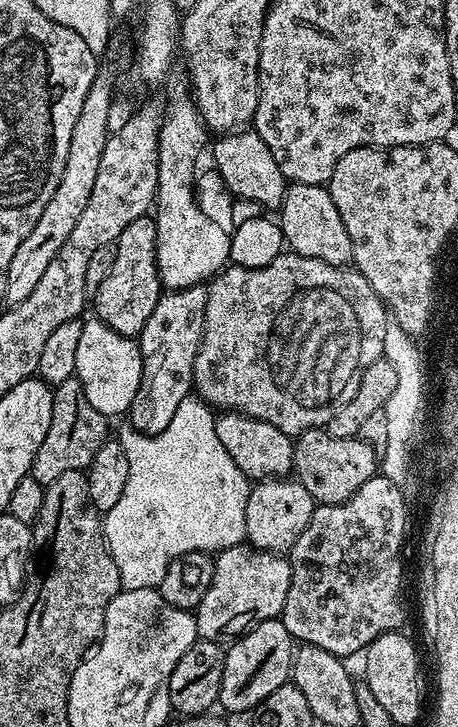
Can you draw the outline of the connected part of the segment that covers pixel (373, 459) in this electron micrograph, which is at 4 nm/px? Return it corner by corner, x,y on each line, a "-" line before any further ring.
311,428
295,437
292,445
295,479
312,495
317,504
346,502
378,472
378,453
359,438
334,438
324,428

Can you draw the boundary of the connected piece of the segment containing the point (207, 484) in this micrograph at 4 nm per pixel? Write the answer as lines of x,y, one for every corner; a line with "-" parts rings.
195,394
187,396
182,402
182,406
178,406
178,414
174,414
174,418
170,422
170,426
166,426
166,430
162,430
153,436
147,436
137,432
131,426
125,426
118,433
118,439
120,445
126,450
126,459
130,461
130,478
126,478
126,490
122,494
122,498
118,498
114,510
103,513
102,527
104,529
104,542
108,545
108,553
114,558
114,566
118,566
120,587
123,591
129,592
130,590
142,590
143,588
156,588
162,582
162,577
166,574
166,566
170,566
170,562
174,562
174,558
178,558
182,554
190,554
191,552
219,554
225,548
245,543
246,502
248,501
250,481
247,476
242,474
242,470
238,470
238,466
234,466
234,458
230,458
230,454
226,454
226,446
222,446
222,441
218,438
216,416
213,409
205,404
199,396

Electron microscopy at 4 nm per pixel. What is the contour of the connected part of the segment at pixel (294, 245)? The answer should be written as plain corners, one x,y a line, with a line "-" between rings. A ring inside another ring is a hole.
289,183
278,209
278,223
285,245
298,255
341,266
352,264
350,234
346,234
342,214
338,214
338,206
334,206
334,198
325,185

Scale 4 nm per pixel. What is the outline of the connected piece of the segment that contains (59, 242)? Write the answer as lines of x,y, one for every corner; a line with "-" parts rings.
119,34
109,39
108,47
102,53
103,59
99,61
96,69
94,82
86,94
86,102
82,104
82,114
78,116
78,122
74,124
70,136
70,154
66,156
66,170
62,170
62,182
58,182
50,202
46,202
46,210
42,210
38,222
34,222
34,230
30,230
30,234
22,238
14,258
10,258
10,266
2,274
6,278
8,306
23,302
38,287
42,273
50,267
54,258
58,258
58,250
66,246
66,238
70,238
74,226
78,226
78,218
82,218
82,213
90,202
90,193
94,191
94,182
98,178
98,166
102,162
102,150
106,150
106,142
110,135
107,118
111,102
118,92
115,88
116,75
119,74
120,68
128,64
127,54
120,52
123,44
124,40

